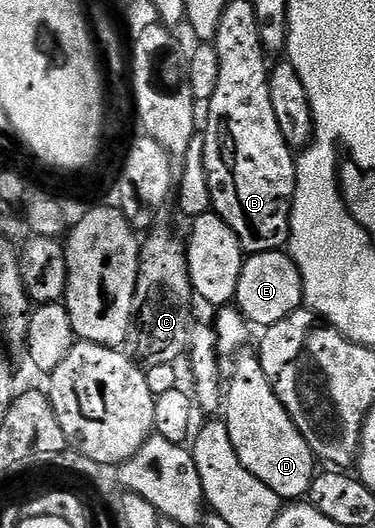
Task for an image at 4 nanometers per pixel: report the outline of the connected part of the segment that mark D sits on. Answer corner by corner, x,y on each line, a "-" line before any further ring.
259,355
243,356
236,364
232,385
226,388
226,423
230,438
246,470
274,490
282,501
299,501
312,491
312,481
318,475
318,457
278,398
271,378
260,364

